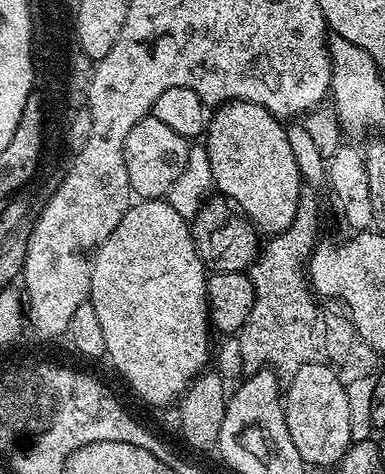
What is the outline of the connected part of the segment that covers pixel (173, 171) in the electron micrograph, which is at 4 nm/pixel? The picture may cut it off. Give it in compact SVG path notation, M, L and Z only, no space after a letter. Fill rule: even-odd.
M146 116L133 126L125 140L125 171L129 173L129 186L139 200L157 200L181 178L191 153L188 137L177 134L170 126L157 122L155 116Z

